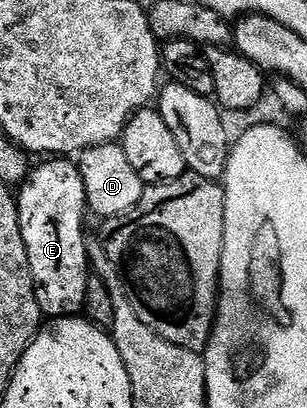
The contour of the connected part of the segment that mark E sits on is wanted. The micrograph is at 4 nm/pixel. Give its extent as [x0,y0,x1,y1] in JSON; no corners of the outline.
[17,157,92,320]

